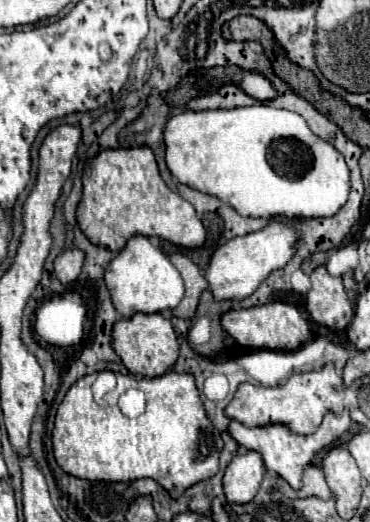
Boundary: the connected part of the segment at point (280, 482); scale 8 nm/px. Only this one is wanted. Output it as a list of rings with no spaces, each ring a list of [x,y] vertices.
[[[307,466],[305,468],[303,488],[299,488],[299,490],[293,490],[283,478],[277,478],[277,486],[289,498],[307,498],[307,496],[317,496],[321,500],[331,498],[331,490],[329,490],[329,486],[325,482],[325,476],[323,476],[323,470],[319,466]]]

